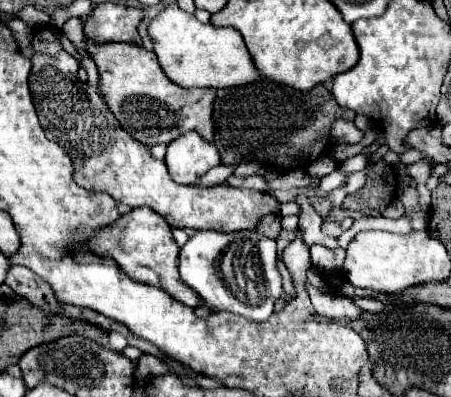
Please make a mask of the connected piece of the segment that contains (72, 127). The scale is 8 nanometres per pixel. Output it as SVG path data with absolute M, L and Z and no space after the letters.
M42 26L34 32L34 58L32 58L32 72L30 72L30 92L32 100L40 118L40 124L46 132L46 136L66 148L66 152L72 154L74 160L74 180L88 190L104 190L108 192L116 202L124 202L132 208L148 206L154 212L158 212L172 228L194 228L194 230L218 230L218 232L236 232L240 226L244 228L256 228L258 220L262 220L268 214L276 214L280 202L266 194L256 190L240 190L232 186L214 186L214 188L200 188L200 186L182 186L174 182L166 170L166 164L162 160L156 160L150 156L148 148L134 140L124 128L120 128L118 120L106 106L106 102L98 96L96 90L88 88L78 80L80 62L68 54L60 40L58 32L50 26Z

